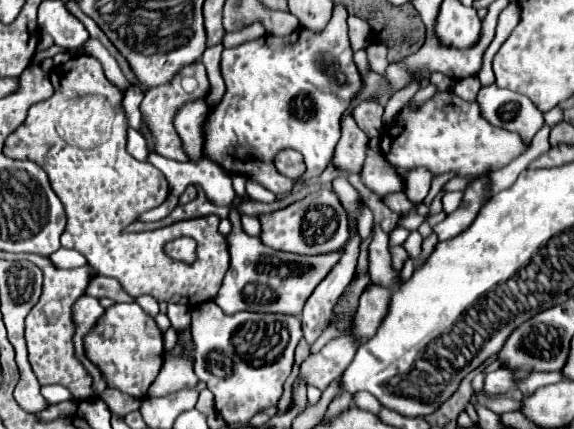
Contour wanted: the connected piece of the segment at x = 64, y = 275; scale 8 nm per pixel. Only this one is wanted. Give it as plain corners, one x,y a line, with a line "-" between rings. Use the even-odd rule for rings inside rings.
28,254
28,258
42,270
43,287
38,303
30,310
26,317
26,348
28,348
28,362
40,382
40,386
60,384
68,388
78,400
90,400
92,394
92,376
82,368
80,360
74,356
74,320
72,320
72,304
86,292
90,280
94,278
92,268
86,264
74,270
60,270
52,264
48,257
-
80,386
80,392
74,392

